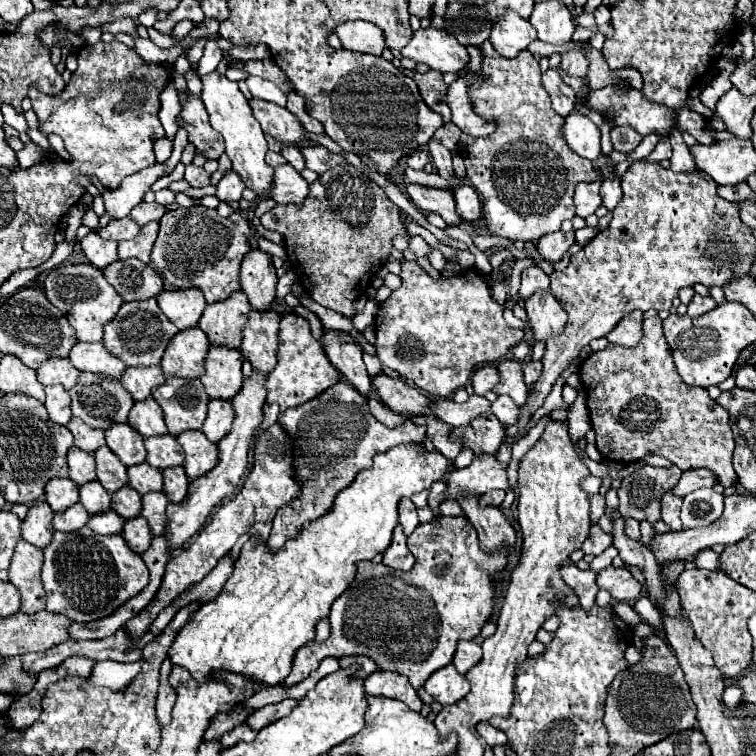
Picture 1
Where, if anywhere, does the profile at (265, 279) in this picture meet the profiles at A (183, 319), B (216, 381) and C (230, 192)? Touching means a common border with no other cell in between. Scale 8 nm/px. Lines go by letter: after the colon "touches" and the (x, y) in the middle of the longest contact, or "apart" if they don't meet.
A: apart
B: apart
C: apart

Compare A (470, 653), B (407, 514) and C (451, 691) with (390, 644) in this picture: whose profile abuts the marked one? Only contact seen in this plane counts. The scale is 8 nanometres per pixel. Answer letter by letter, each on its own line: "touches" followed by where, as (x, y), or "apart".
A: touches (455, 647)
B: touches (414, 529)
C: touches (435, 671)

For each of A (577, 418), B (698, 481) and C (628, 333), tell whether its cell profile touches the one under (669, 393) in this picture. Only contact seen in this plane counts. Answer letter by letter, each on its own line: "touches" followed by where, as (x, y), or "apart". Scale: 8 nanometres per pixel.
A: touches (587, 408)
B: touches (703, 468)
C: touches (631, 346)

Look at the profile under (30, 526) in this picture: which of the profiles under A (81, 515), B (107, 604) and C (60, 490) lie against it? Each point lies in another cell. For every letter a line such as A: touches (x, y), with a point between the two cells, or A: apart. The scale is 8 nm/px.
A: touches (52, 522)
B: touches (50, 540)
C: touches (48, 504)

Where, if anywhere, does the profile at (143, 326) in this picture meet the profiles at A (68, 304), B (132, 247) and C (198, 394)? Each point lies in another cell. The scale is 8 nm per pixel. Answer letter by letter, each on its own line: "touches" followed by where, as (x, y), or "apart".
A: touches (110, 321)
B: apart
C: apart

